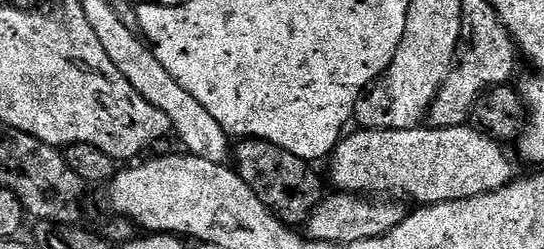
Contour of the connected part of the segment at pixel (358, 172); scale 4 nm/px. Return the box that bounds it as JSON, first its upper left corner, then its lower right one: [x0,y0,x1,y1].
[328,126,515,206]

